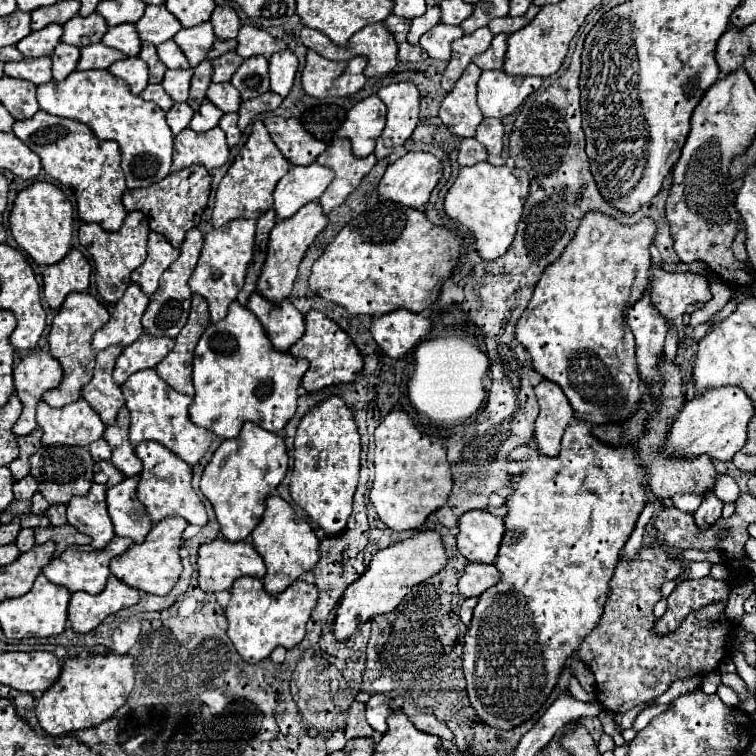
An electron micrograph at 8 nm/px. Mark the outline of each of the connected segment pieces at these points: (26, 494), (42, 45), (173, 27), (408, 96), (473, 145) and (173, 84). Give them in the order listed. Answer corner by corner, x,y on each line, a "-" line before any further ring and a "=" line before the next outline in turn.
25,476
23,480
17,480
17,482
15,482
13,492
15,492
15,498
25,498
25,500
29,500
29,498
37,492
37,482
35,482
31,476
=
57,24
45,26
37,32
31,32
21,42
17,42
17,48
23,56
51,56
61,40
61,34
63,34
61,26
=
161,4
161,6
147,6
141,20
135,24
139,38
147,40
155,46
173,38
181,30
181,22
=
395,82
381,86
377,96
387,106
387,124
377,138
375,156
381,160
389,156
397,146
403,146
405,140
413,134
419,122
419,90
413,82
=
463,138
461,146
459,146
459,166
473,166
477,162
485,162
487,160
487,152
485,148
475,140
475,138
=
167,70
161,86
167,90
167,94
175,102
187,102
189,98
189,82
191,82
193,70

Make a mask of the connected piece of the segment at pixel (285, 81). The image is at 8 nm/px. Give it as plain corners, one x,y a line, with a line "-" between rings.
285,48
283,52
277,52
269,60
269,80
271,90
277,92
281,98
285,98
293,86
295,74
297,74
297,56

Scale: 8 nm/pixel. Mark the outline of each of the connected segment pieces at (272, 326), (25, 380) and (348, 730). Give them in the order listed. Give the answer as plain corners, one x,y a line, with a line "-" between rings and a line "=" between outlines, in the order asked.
253,292
247,308
259,318
273,348
279,352
287,352
289,346
295,344
305,332
303,316
297,314
297,308
289,300
281,304
271,304
269,300
=
35,352
19,360
13,368
15,392
23,404
19,422
13,426
15,436
27,436
35,430
35,406
41,400
41,394
49,388
55,388
61,382
61,366
47,352
=
351,704
345,722
345,738
359,738
359,736
373,736
373,728
365,720
365,704

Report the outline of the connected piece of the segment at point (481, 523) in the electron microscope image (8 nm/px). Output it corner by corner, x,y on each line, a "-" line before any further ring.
469,510
457,522
457,550
469,562
495,562
505,532
503,520
489,510

